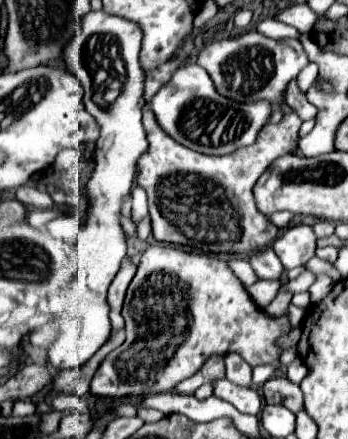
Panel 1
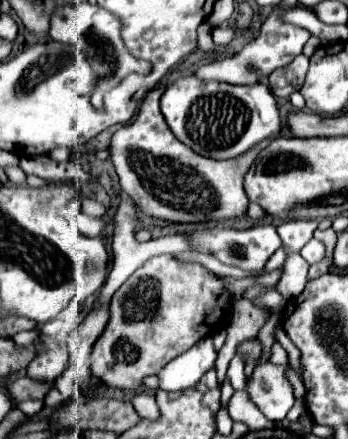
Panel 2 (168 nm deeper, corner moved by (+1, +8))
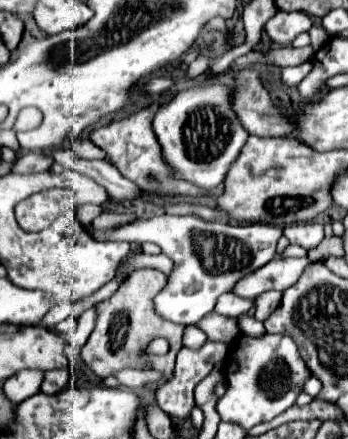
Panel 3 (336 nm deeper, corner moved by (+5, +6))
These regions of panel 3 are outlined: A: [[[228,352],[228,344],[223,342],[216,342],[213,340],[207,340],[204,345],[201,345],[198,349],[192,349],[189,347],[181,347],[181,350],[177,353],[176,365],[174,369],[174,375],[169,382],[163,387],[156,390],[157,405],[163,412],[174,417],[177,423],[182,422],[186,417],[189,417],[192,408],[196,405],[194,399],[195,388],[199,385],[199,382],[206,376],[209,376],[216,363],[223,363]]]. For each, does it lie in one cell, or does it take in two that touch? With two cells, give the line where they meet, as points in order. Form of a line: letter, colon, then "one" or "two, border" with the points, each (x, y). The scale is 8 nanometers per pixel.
A: one

